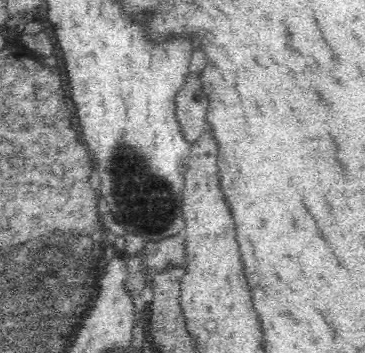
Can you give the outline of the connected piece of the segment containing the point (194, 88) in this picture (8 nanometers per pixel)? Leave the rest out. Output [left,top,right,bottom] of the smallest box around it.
[176,57,206,145]

